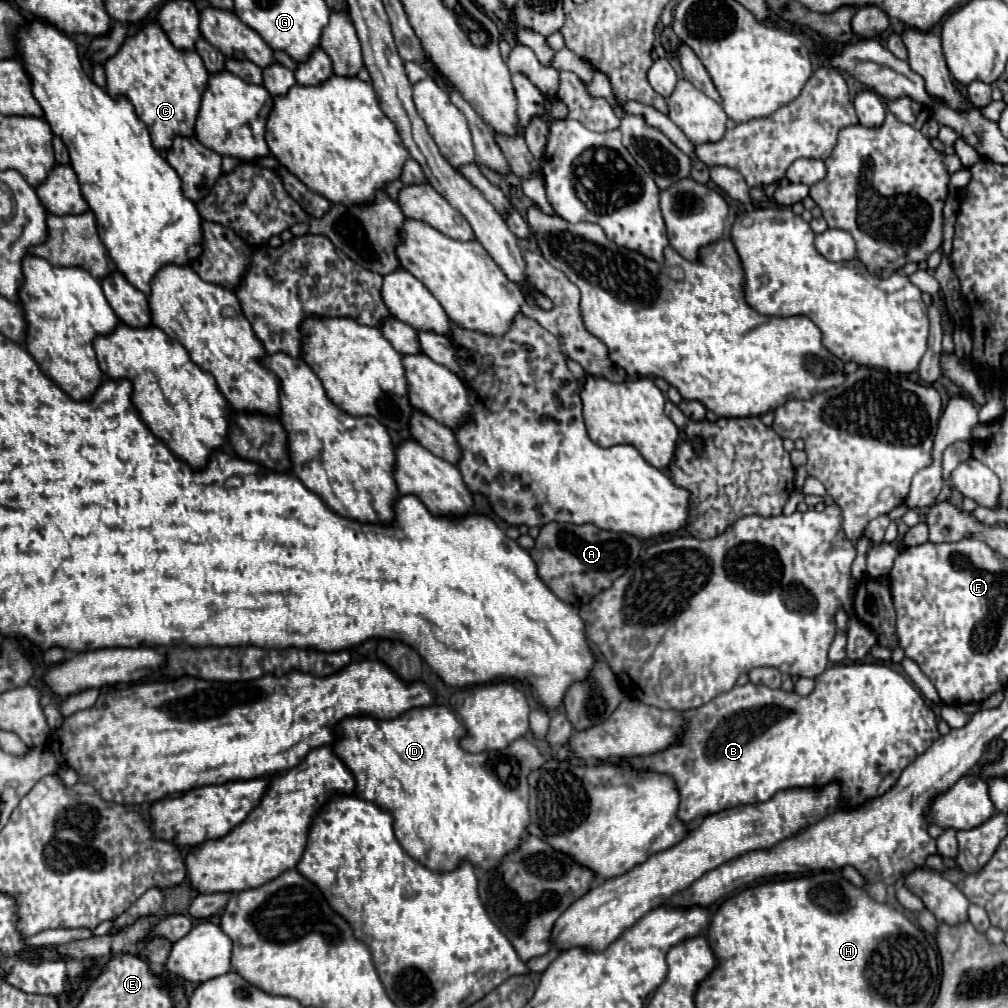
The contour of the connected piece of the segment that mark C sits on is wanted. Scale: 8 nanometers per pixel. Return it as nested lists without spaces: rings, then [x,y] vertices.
[[[158,22],[144,24],[134,36],[126,38],[120,50],[104,62],[108,94],[124,94],[148,126],[156,150],[168,150],[174,136],[194,136],[194,122],[200,108],[208,72],[194,50],[176,48]]]

